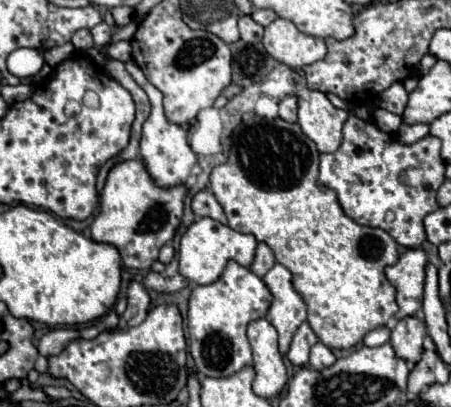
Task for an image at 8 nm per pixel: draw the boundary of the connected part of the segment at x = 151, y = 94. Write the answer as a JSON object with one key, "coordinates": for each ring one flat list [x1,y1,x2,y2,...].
{"coordinates":[[134,61,126,63,126,71,130,73,130,77,146,91,150,105,152,105,152,113,144,123,142,129,142,141,140,141,140,159,146,165,148,175,154,179,154,183,162,189,170,189,176,185,184,185,192,173,192,167,196,163,196,153,190,149,188,145,188,137,186,137,186,129,180,125,174,125,166,119,164,109,162,109,162,93,144,77,144,73,140,71,140,67]]}

